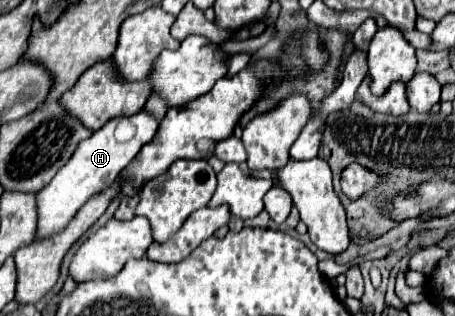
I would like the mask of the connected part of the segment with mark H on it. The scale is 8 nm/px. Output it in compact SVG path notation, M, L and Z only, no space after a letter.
M140 111L130 117L116 117L110 119L102 129L94 131L94 135L88 141L82 141L60 173L52 179L50 185L46 185L38 193L38 235L54 235L68 225L68 221L76 215L76 211L96 193L100 193L104 187L112 185L120 171L138 155L138 151L150 143L158 131L160 121L152 117L148 111Z

